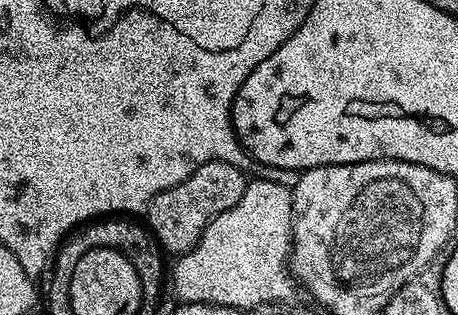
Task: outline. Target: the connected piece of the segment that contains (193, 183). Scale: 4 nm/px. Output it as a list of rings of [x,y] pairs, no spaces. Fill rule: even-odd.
[[[211,161],[195,169],[195,173],[187,177],[187,181],[161,191],[150,201],[147,212],[149,218],[147,227],[152,232],[153,238],[166,252],[169,250],[170,256],[173,257],[184,255],[185,252],[196,247],[210,221],[219,217],[219,213],[231,209],[231,205],[235,205],[239,197],[245,195],[247,182],[245,173],[242,168],[230,163]]]

